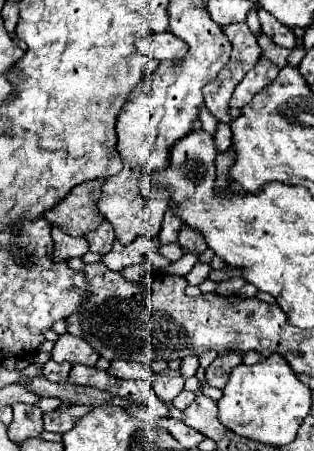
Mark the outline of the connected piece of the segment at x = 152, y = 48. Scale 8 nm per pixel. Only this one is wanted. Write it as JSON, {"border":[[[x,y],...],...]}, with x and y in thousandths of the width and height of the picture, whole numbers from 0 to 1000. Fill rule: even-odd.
{"border":[[[484,71],[452,89],[439,89],[433,102],[459,124],[490,129],[503,137],[529,137],[529,133],[567,137],[592,120],[592,93],[561,84],[548,71],[516,71],[516,75]]]}

